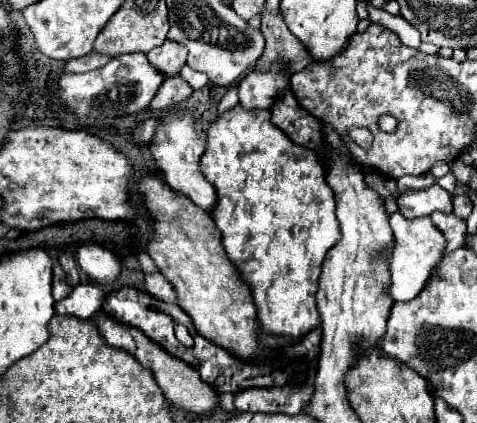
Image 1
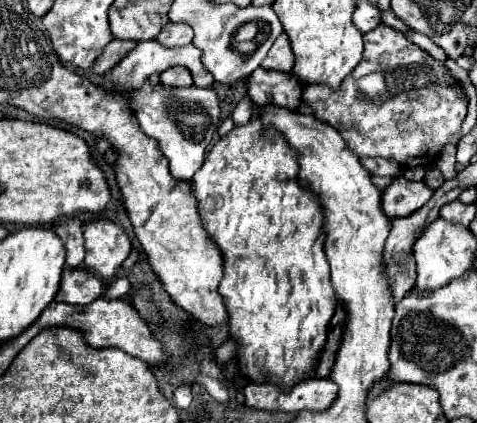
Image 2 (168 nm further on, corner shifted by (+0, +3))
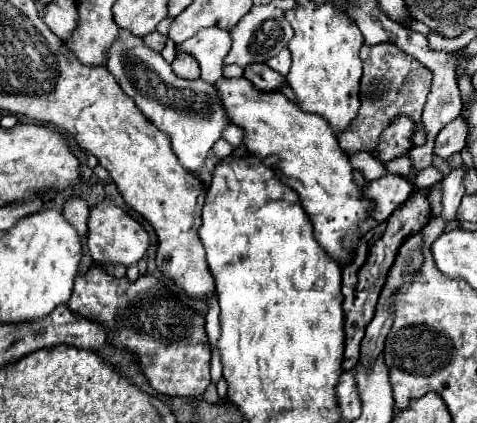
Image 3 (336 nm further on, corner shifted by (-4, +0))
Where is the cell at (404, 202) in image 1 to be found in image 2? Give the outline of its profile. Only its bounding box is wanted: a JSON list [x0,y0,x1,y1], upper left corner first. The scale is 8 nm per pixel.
[383,177,435,217]

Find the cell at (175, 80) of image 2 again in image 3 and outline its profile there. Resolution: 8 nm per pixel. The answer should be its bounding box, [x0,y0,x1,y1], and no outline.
[173,54,199,78]

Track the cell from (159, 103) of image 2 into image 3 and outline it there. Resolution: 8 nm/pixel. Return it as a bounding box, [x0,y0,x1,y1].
[107,28,229,172]

